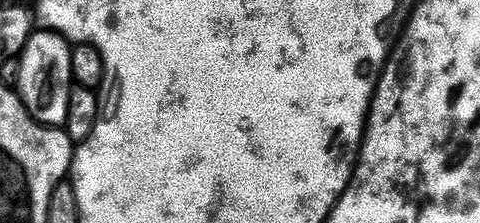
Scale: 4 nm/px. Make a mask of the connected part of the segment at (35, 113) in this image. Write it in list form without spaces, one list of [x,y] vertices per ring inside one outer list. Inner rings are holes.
[[[36,29],[25,44],[17,59],[19,65],[19,86],[17,93],[31,117],[41,126],[66,127],[71,114],[71,52],[73,46],[67,39],[52,30]]]

